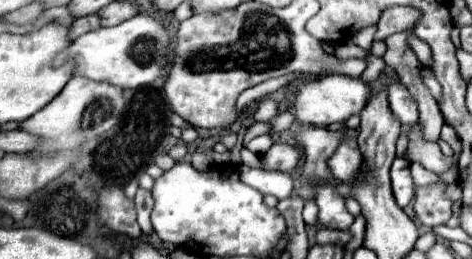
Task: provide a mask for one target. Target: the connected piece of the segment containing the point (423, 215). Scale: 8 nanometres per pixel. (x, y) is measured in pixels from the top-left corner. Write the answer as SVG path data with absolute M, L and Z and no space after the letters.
M443 183L433 185L433 187L417 187L417 191L415 191L415 215L423 225L435 227L435 225L449 221L453 203L443 197L443 191L445 191Z

